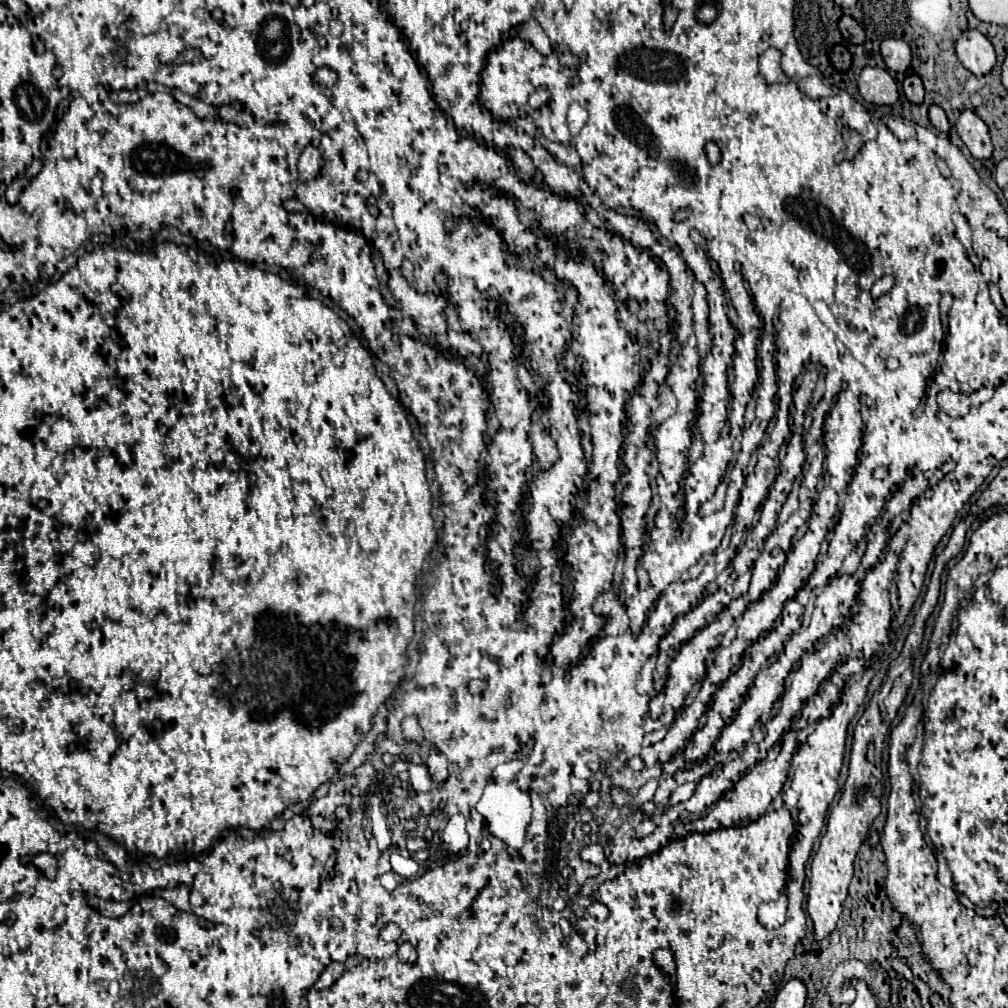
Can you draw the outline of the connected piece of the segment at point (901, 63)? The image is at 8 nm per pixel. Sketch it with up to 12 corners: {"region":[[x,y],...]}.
{"region":[[888,38],[880,52],[888,70],[906,72],[910,46]]}

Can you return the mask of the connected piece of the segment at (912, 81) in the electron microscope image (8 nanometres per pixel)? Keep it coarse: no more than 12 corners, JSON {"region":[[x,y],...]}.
{"region":[[916,74],[906,76],[906,98],[912,104],[922,104],[924,86]]}

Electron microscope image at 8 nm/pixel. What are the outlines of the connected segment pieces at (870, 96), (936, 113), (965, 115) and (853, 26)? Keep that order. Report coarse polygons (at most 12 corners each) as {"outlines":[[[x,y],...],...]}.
{"outlines":[[[878,66],[858,78],[860,96],[872,104],[896,104],[898,86]],[[930,106],[930,122],[940,132],[948,132],[950,124],[944,110]],[[972,110],[956,130],[974,158],[992,156],[988,126]],[[842,16],[838,28],[844,40],[864,42],[864,30],[852,16]]]}

